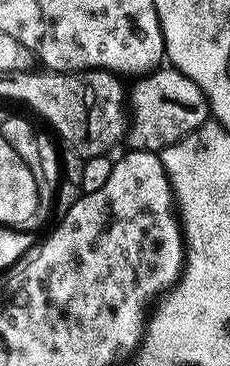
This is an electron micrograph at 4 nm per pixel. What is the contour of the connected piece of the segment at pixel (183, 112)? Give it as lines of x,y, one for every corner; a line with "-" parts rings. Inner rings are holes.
160,67
141,76
136,90
130,93
130,128
126,141
132,149
150,149
159,151
178,143
186,135
193,133
209,120
206,95
182,71
171,67

